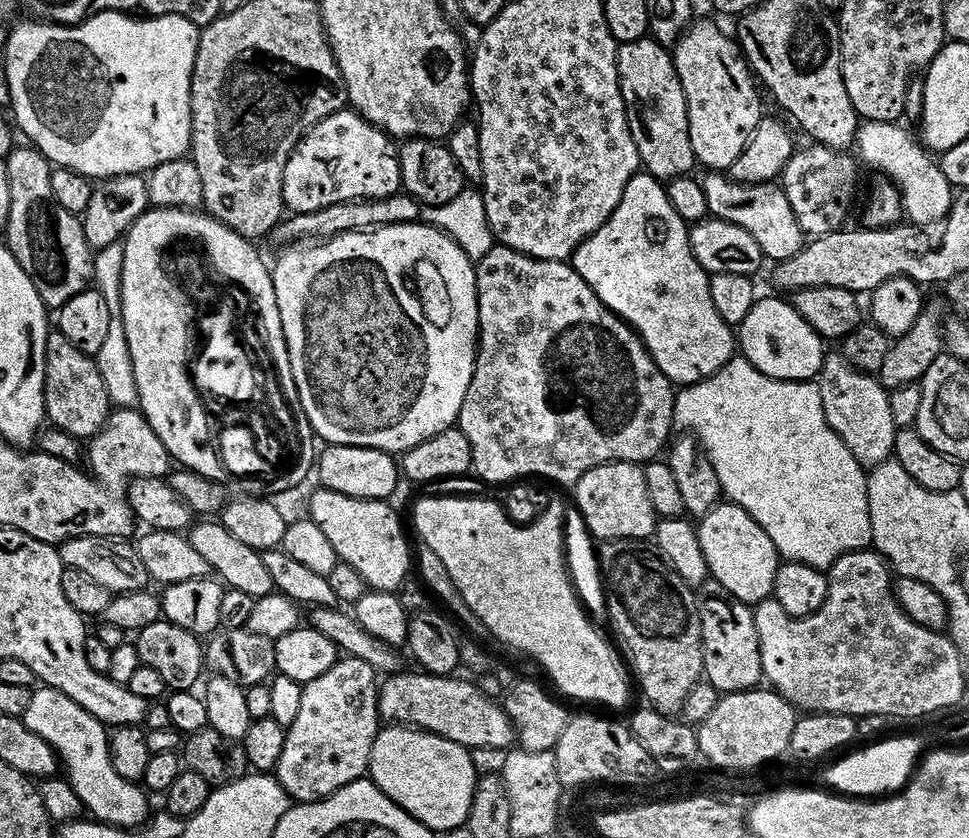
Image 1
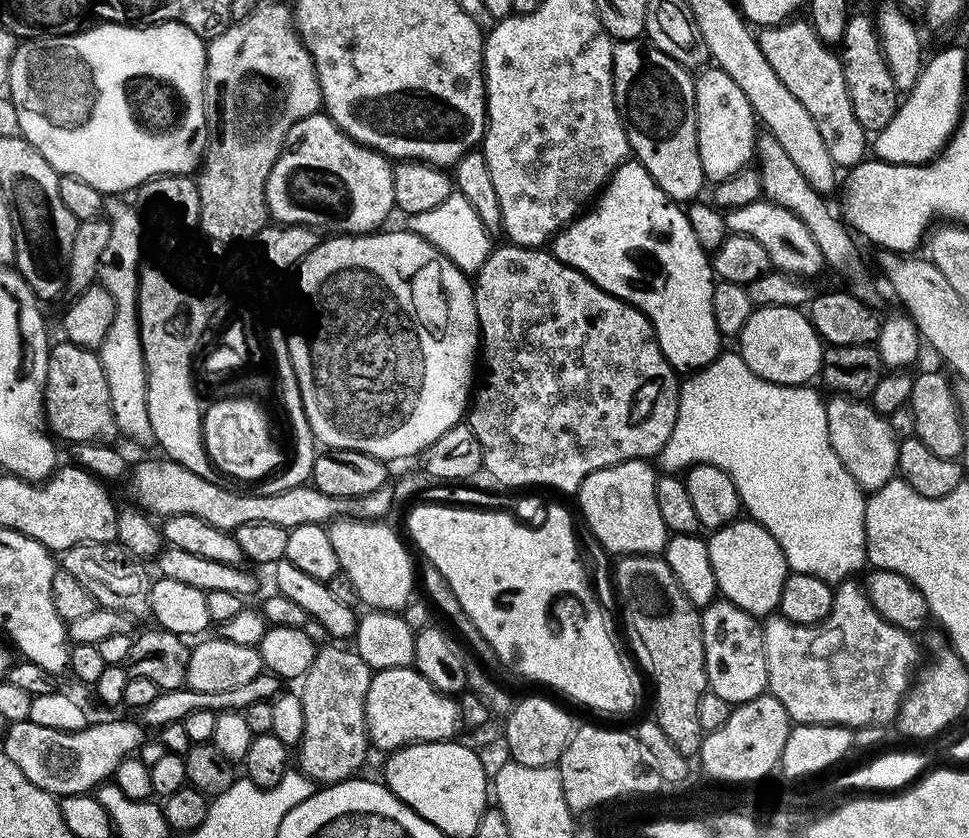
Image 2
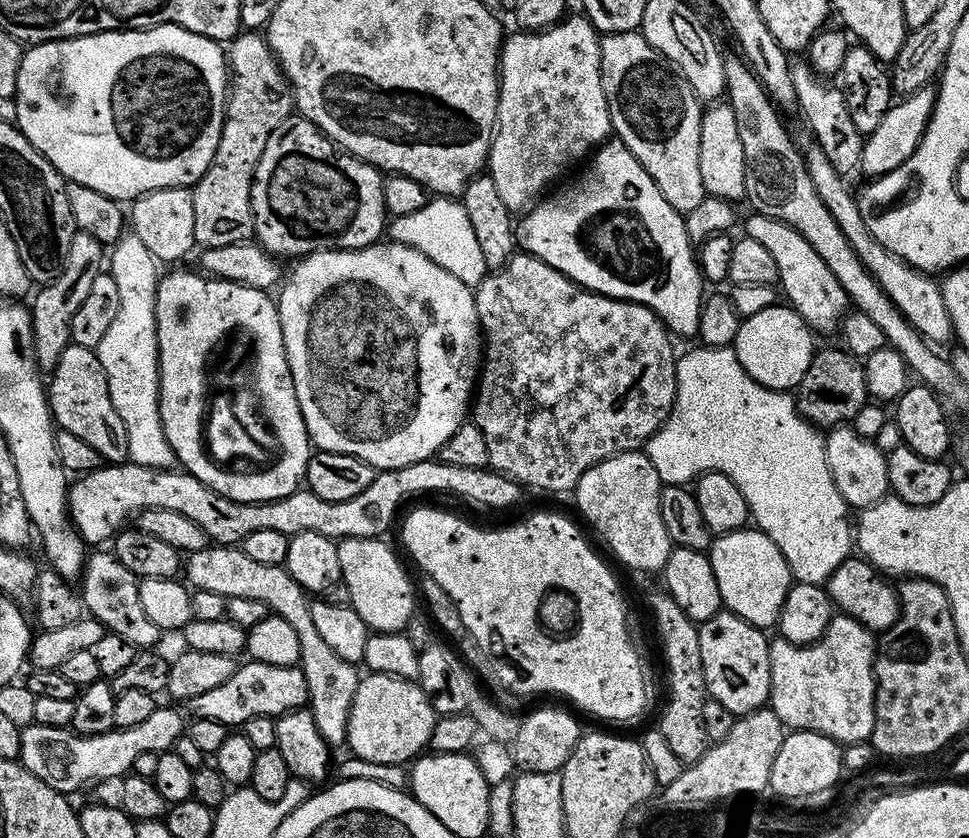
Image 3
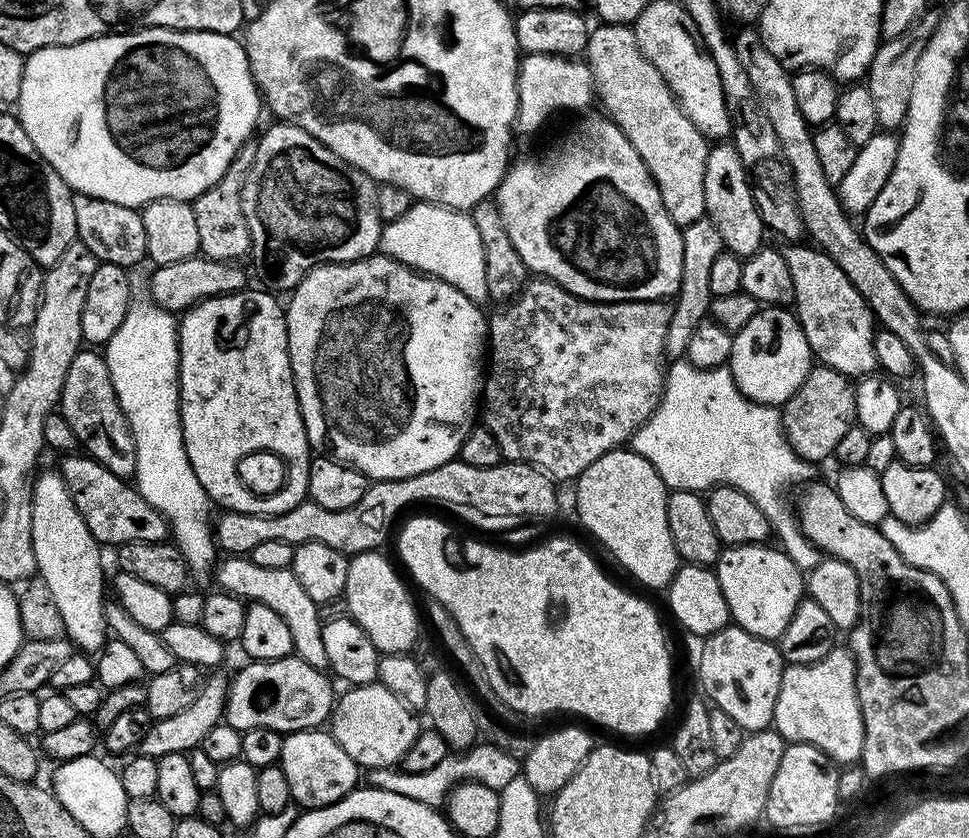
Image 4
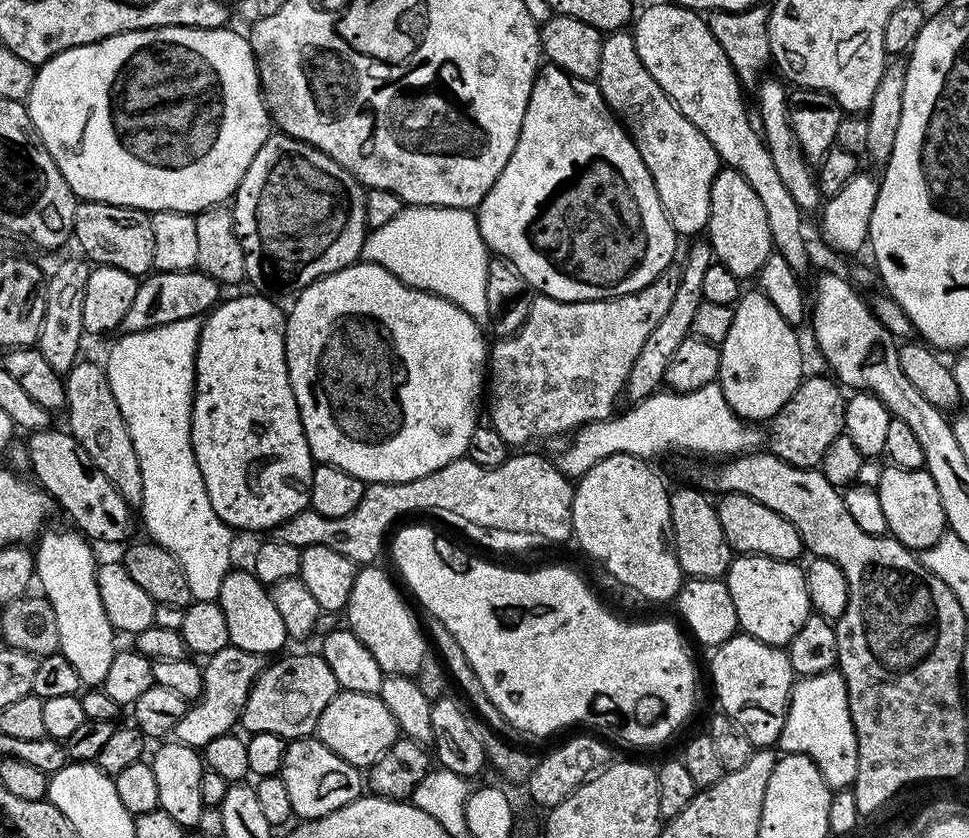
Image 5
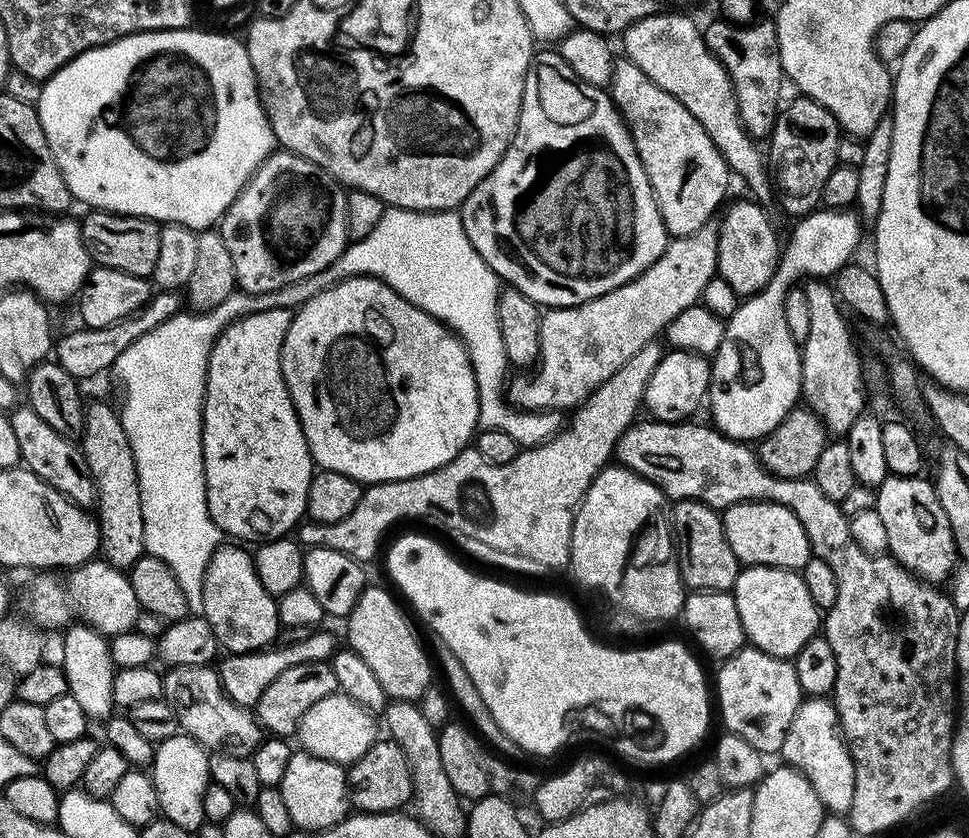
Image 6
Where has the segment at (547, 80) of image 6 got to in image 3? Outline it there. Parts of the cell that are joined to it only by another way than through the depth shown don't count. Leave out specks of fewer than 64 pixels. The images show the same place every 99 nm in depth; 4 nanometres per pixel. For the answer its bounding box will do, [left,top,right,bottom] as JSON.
[518,138,706,337]

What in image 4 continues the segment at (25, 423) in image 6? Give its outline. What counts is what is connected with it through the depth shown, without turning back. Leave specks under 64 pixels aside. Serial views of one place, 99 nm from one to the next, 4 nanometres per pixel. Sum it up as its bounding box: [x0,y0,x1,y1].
[58,454,169,544]

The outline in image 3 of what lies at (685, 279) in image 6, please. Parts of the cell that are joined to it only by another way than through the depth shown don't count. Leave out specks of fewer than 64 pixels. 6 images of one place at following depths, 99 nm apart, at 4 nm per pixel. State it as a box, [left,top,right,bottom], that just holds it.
[470,254,678,492]

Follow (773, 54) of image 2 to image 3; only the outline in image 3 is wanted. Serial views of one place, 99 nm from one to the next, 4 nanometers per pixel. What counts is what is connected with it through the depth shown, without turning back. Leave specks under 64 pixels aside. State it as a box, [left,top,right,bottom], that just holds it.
[792,62,865,174]

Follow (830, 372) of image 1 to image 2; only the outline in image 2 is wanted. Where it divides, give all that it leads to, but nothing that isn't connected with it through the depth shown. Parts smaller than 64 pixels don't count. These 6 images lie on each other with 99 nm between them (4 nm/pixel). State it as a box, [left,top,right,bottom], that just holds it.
[826,394,897,494]

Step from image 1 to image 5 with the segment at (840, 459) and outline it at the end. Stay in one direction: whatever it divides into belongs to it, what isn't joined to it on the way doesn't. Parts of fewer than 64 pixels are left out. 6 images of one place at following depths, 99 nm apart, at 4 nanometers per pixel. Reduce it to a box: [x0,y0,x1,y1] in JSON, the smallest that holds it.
[566,382,762,477]

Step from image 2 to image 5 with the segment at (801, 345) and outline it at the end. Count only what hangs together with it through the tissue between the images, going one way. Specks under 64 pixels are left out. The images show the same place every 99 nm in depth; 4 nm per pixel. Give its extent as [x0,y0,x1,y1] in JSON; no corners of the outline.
[718,290,806,422]

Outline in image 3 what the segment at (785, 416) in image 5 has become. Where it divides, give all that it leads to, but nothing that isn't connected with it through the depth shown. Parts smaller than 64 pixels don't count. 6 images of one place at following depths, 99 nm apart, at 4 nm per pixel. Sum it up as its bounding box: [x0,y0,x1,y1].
[794,346,870,430]

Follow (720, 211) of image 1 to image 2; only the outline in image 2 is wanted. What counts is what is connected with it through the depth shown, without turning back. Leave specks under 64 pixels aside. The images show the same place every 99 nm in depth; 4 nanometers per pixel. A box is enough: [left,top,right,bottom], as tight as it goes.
[726,198,825,278]

